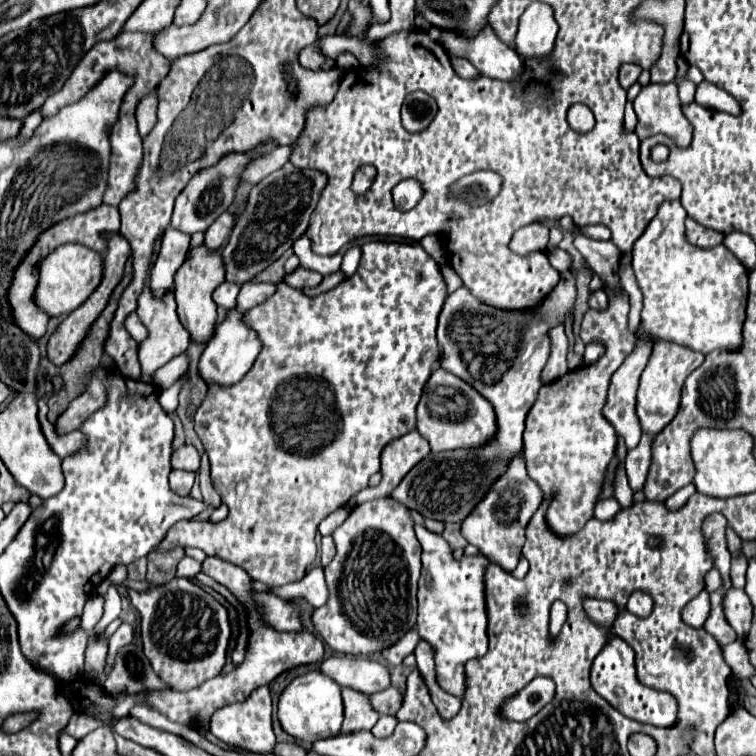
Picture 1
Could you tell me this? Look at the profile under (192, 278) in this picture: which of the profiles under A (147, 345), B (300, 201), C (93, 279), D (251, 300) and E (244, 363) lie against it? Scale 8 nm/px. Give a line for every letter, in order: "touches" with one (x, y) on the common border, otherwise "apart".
A: touches (178, 317)
B: touches (223, 266)
C: apart
D: apart
E: touches (212, 335)

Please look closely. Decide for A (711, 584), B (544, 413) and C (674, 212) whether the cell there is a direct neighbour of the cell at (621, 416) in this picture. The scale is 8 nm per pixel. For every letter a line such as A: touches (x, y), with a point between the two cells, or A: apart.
A: apart
B: touches (609, 383)
C: touches (646, 331)

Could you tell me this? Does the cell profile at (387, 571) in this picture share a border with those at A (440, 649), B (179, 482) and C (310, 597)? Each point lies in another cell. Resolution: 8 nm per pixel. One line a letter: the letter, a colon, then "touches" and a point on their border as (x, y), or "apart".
A: touches (419, 573)
B: apart
C: touches (326, 589)

